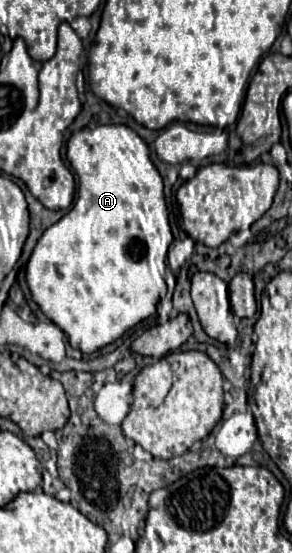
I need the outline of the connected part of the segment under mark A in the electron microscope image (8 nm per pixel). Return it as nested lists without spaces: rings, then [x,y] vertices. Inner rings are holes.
[[[98,125],[94,129],[80,129],[68,139],[66,157],[68,157],[70,167],[74,167],[74,171],[78,175],[78,199],[76,199],[74,207],[58,223],[48,227],[42,233],[42,237],[38,239],[34,251],[32,251],[32,257],[28,259],[28,265],[26,265],[26,281],[28,281],[28,287],[30,287],[32,299],[38,303],[42,313],[68,335],[68,343],[74,349],[80,349],[82,353],[94,353],[96,349],[102,349],[102,347],[114,343],[122,333],[126,333],[130,327],[144,321],[146,317],[150,317],[156,311],[156,305],[162,297],[162,291],[166,291],[166,283],[162,273],[160,273],[160,267],[164,267],[164,263],[166,263],[173,235],[170,225],[168,225],[168,210],[166,203],[164,203],[162,177],[156,171],[154,163],[150,161],[148,145],[130,127],[126,127],[126,125]]]

